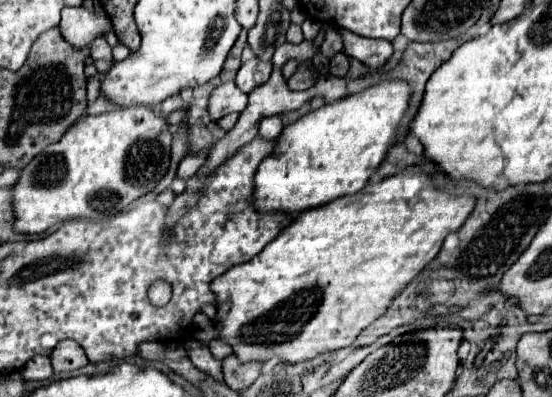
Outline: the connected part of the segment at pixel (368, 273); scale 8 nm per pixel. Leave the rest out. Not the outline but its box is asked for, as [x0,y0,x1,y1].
[210,166,476,364]

